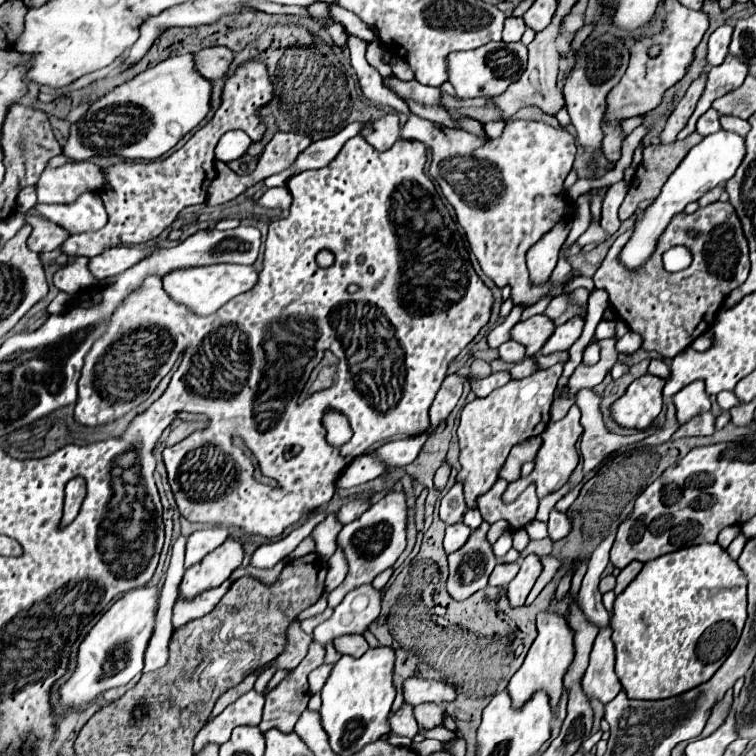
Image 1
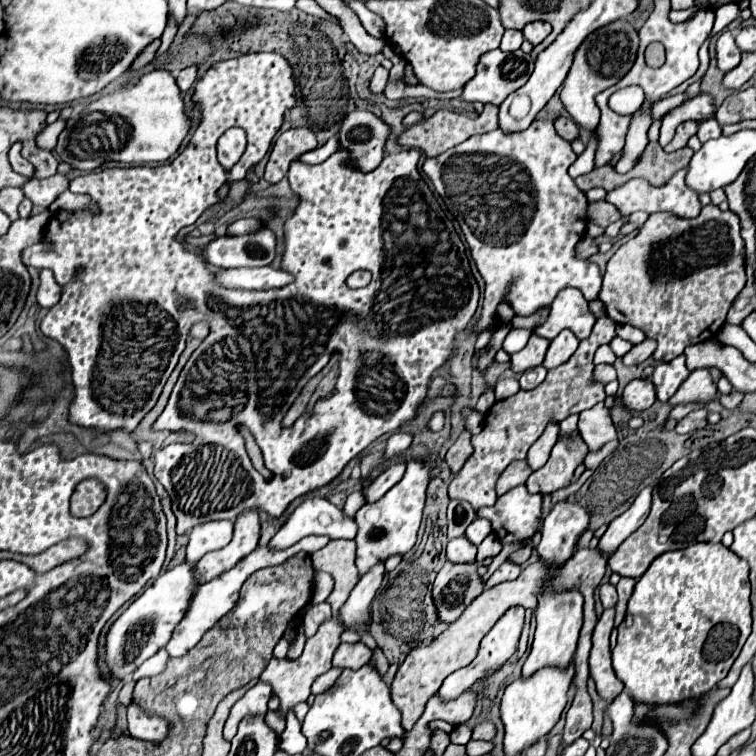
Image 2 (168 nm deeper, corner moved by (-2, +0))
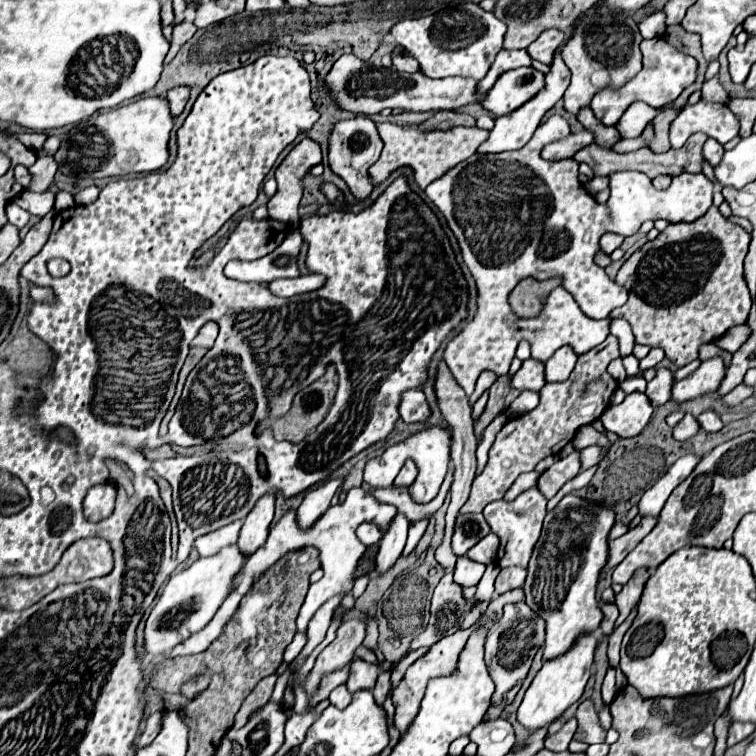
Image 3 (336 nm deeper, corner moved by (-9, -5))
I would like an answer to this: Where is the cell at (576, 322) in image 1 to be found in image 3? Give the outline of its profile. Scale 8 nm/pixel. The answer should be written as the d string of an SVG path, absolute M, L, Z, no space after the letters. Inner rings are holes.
M558 348L554 356L546 360L546 382L564 382L574 370L576 360L578 356L572 352L572 348Z

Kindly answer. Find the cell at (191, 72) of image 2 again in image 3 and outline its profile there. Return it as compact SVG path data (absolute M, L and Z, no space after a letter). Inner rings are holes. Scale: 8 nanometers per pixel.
M176 86L176 88L172 88L172 90L166 94L166 98L168 98L168 102L170 102L172 114L178 116L178 114L184 110L184 106L186 106L186 102L188 102L188 98L190 98L190 88L188 88L188 86Z

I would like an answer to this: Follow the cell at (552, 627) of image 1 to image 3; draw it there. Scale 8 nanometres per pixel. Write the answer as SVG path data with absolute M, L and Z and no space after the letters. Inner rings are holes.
M568 494L546 514L542 536L536 542L524 582L526 604L546 622L542 660L562 656L582 636L594 632L602 622L596 584L608 556L608 532L614 526L614 510Z

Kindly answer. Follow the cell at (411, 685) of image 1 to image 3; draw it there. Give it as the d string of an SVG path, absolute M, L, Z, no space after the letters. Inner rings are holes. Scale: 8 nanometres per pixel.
M518 602L518 604L508 604L504 608L502 618L498 620L498 624L494 624L494 628L490 628L488 636L486 636L486 666L490 672L490 678L496 684L496 692L494 698L502 698L516 682L524 680L534 654L538 652L538 648L542 648L544 644L544 620L540 616L536 616L526 602Z

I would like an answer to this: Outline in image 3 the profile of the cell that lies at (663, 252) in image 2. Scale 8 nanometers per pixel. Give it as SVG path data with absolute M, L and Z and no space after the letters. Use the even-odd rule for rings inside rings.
M712 206L702 218L694 222L668 224L658 238L648 240L638 248L618 270L616 284L628 290L628 302L612 310L612 318L624 318L636 336L636 344L646 344L652 348L662 348L666 358L678 368L690 364L698 358L702 344L714 342L724 336L732 326L744 324L750 312L750 292L744 284L744 256L748 252L750 234L724 218L716 206Z

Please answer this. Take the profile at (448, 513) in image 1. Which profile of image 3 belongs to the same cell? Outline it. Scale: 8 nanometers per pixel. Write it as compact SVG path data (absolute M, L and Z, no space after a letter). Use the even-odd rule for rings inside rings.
M458 514L454 536L452 536L452 550L456 556L466 554L476 542L480 542L490 532L482 514Z

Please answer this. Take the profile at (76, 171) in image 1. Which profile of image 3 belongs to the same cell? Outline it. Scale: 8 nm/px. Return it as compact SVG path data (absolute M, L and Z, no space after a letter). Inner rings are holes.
M22 190L14 198L14 204L18 204L20 208L26 208L30 214L42 218L42 216L46 216L54 208L54 198L56 198L56 192L52 192L52 190L46 190L46 192Z

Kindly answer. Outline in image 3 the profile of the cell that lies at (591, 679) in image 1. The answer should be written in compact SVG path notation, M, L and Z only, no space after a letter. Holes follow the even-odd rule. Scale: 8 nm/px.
M640 568L640 572L636 572L632 576L632 580L622 588L622 592L616 594L616 606L620 610L616 626L620 626L626 620L626 616L630 614L630 610L638 604L638 600L642 596L642 590L644 590L644 584L646 584L648 578L650 578L650 570Z

